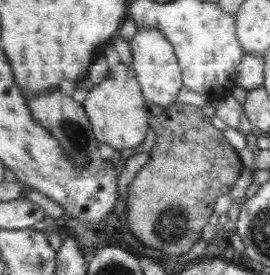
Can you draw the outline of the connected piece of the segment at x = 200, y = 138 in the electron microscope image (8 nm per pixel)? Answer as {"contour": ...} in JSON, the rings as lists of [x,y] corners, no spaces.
{"contour":[[[174,102],[172,106],[168,106],[167,108],[163,108],[163,112],[156,117],[150,117],[151,130],[155,133],[155,145],[150,151],[150,162],[148,162],[140,171],[138,175],[136,175],[136,179],[132,181],[128,193],[128,197],[126,197],[126,213],[128,213],[128,229],[132,231],[132,235],[138,238],[141,242],[148,244],[148,246],[160,250],[162,252],[166,252],[170,255],[183,255],[183,253],[187,253],[198,243],[198,238],[202,235],[202,229],[206,227],[206,223],[210,221],[210,215],[214,213],[214,205],[216,205],[216,199],[220,197],[222,194],[229,194],[232,189],[234,189],[234,185],[236,185],[236,181],[238,181],[238,177],[242,175],[242,169],[244,169],[243,159],[240,158],[240,154],[236,149],[230,144],[230,141],[225,137],[223,131],[220,129],[216,129],[214,125],[212,125],[212,121],[210,121],[209,117],[204,115],[204,111],[202,111],[202,106],[194,106],[189,104],[183,104],[182,102]]]}

